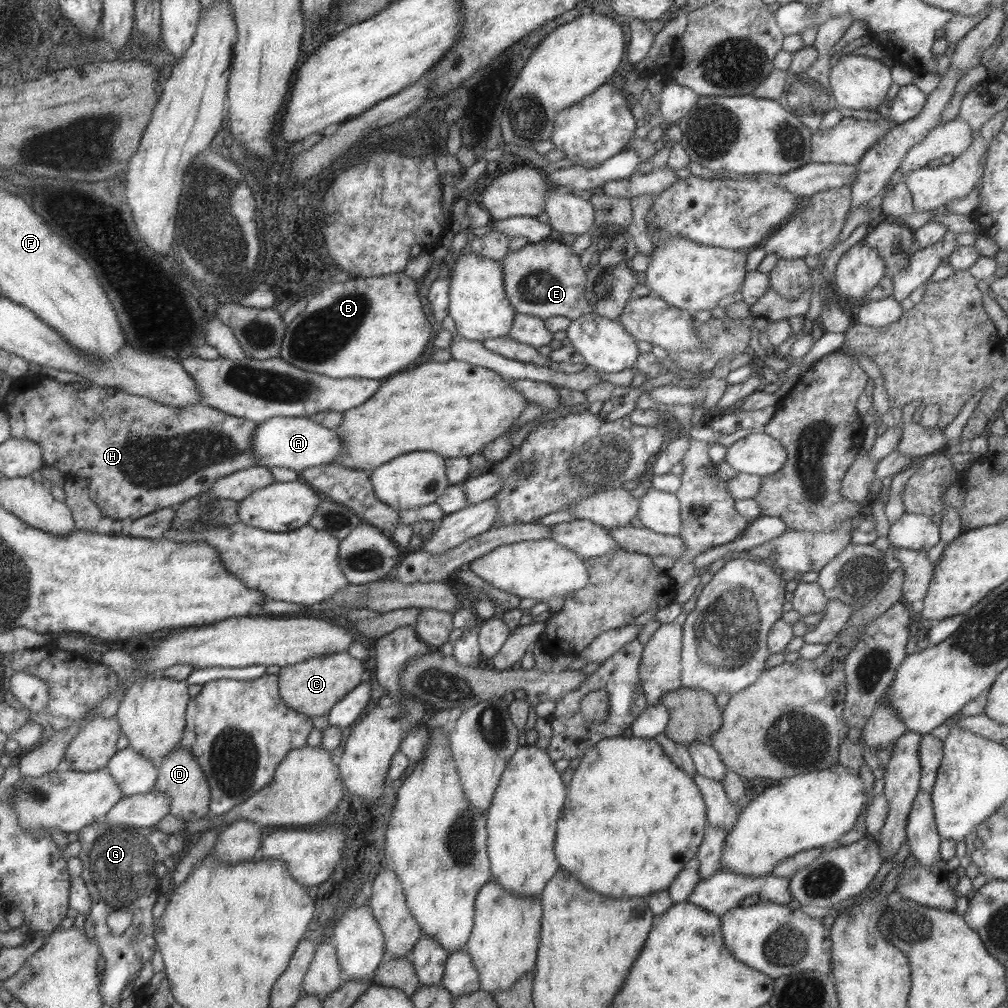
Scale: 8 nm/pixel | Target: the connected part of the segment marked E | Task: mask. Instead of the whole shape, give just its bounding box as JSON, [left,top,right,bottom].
[501,239,596,321]

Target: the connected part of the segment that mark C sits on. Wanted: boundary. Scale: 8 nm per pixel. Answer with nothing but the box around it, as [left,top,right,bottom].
[278,651,367,718]

